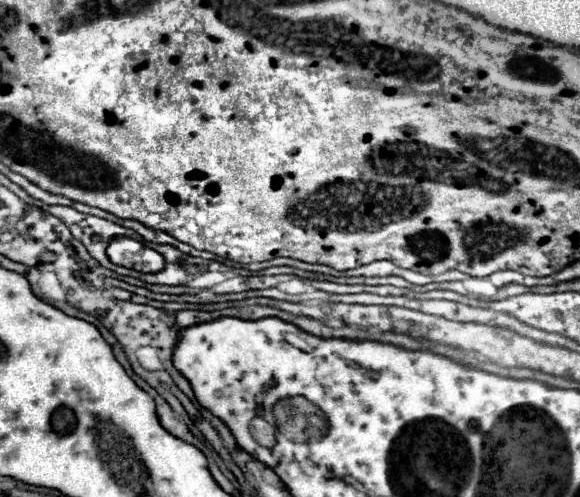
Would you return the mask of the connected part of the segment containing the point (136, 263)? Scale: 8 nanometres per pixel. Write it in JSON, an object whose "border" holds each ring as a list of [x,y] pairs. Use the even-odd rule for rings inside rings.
{"border":[[[132,238],[112,240],[108,246],[108,258],[118,266],[134,268],[140,272],[158,272],[164,268],[164,258],[160,258],[160,254]]]}

